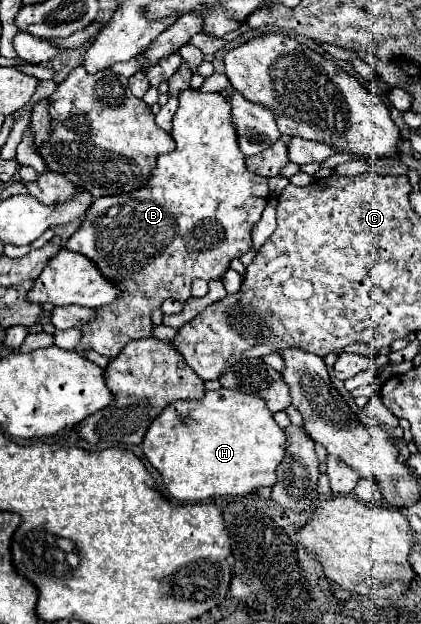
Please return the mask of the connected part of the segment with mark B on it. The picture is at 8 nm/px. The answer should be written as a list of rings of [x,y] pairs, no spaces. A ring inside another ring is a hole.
[[[183,90],[183,94],[179,94],[179,110],[173,118],[173,132],[171,132],[173,140],[175,140],[175,150],[173,152],[167,152],[167,154],[161,154],[157,158],[157,168],[153,170],[153,176],[149,180],[149,184],[141,190],[135,190],[131,194],[119,194],[119,196],[103,196],[99,200],[95,200],[89,210],[87,210],[87,216],[81,224],[81,228],[69,238],[67,242],[67,248],[73,250],[73,252],[79,252],[87,258],[91,258],[99,270],[111,278],[113,282],[117,282],[121,288],[123,288],[123,294],[107,304],[107,306],[101,306],[97,308],[97,318],[93,322],[89,322],[87,326],[81,326],[83,330],[83,340],[79,342],[79,354],[85,352],[85,350],[97,350],[99,354],[107,356],[107,358],[115,358],[131,340],[139,340],[139,338],[147,338],[151,336],[149,330],[153,330],[153,324],[151,324],[151,312],[161,308],[161,304],[171,298],[171,300],[179,300],[179,302],[185,302],[187,298],[191,298],[191,280],[195,278],[203,278],[203,280],[211,280],[211,278],[221,278],[225,272],[227,272],[227,258],[239,258],[243,256],[249,248],[251,248],[251,232],[253,232],[253,226],[259,222],[261,218],[261,212],[267,204],[267,198],[269,198],[269,180],[265,176],[257,176],[253,172],[247,170],[247,164],[245,164],[245,154],[239,150],[239,142],[237,142],[237,134],[235,134],[235,126],[231,126],[231,100],[229,100],[229,90],[223,90],[223,92],[197,92],[197,90]]]

